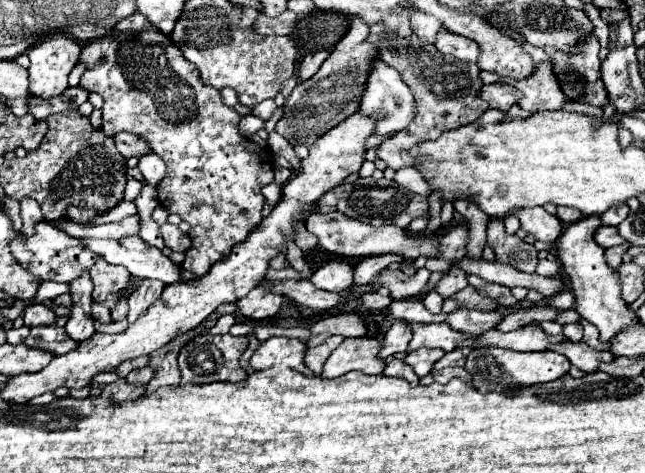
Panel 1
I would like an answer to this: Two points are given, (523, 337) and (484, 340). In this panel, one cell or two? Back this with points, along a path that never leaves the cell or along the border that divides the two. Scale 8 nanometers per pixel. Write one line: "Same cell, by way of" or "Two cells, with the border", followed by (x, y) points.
Same cell, by way of (504, 339)

